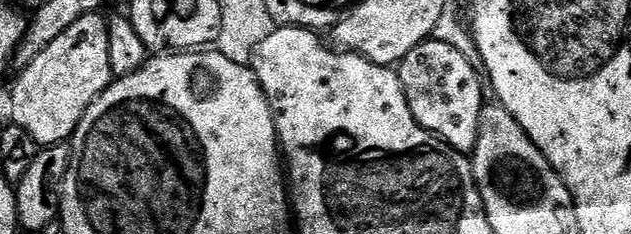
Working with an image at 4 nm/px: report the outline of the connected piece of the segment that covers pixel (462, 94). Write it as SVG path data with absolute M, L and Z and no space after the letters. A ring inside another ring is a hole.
M430 38L415 46L415 50L396 65L395 71L415 122L455 150L472 154L477 146L481 111L486 108L487 99L481 89L483 76L476 72L471 62L446 42Z

